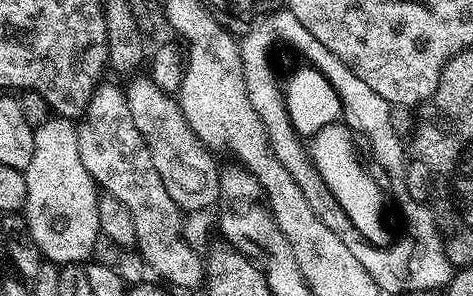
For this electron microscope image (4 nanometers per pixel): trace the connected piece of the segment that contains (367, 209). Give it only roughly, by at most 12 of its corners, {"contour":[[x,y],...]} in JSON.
{"contour":[[332,123],[310,154],[365,240],[387,246],[384,197],[351,128]]}

